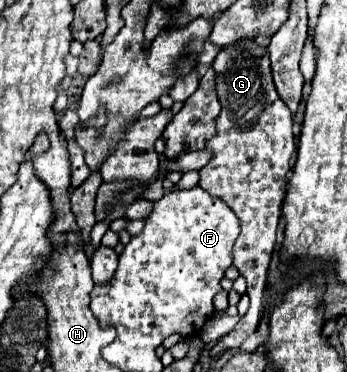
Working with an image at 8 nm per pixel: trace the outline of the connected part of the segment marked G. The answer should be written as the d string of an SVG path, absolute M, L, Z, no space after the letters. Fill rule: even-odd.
M239 38L227 46L221 48L217 58L213 60L213 70L217 74L217 94L221 102L221 116L217 120L217 134L207 142L207 148L213 152L213 160L199 170L201 180L199 186L207 190L211 196L221 198L239 218L241 222L241 234L233 248L233 266L239 270L239 274L247 280L247 296L251 298L251 306L245 316L241 316L239 324L223 336L213 350L223 352L231 348L239 348L241 342L251 336L261 318L263 310L263 298L265 298L265 278L267 268L271 262L271 254L275 248L275 234L277 224L281 216L281 202L285 198L285 186L287 186L287 172L289 162L295 152L295 136L293 136L293 116L285 104L281 104L281 98L277 96L277 90L273 88L273 76L271 76L271 62L267 48L259 46L253 38Z

